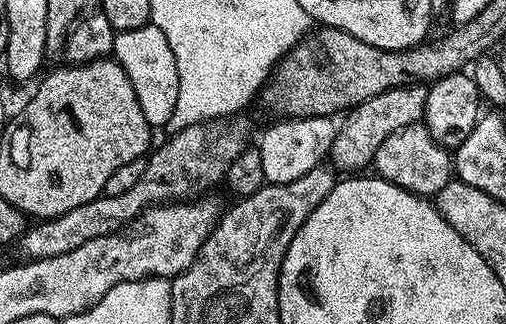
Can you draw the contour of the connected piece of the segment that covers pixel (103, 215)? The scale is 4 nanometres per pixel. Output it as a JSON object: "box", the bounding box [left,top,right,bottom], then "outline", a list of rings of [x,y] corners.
{"box":[18,119,247,259],"outline":[[[239,119],[198,121],[179,133],[171,133],[160,149],[150,150],[141,179],[137,179],[137,183],[133,183],[129,191],[112,197],[101,195],[95,201],[85,203],[81,207],[73,207],[73,211],[65,215],[32,224],[19,238],[18,248],[23,248],[27,252],[26,256],[31,259],[65,255],[81,247],[81,243],[89,243],[89,239],[101,239],[101,235],[117,231],[154,205],[187,203],[192,199],[202,198],[199,197],[202,193],[209,192],[218,181],[220,184],[226,178],[227,166],[221,161],[219,165],[219,149],[224,153],[224,158],[230,159],[245,148],[243,132],[246,131],[247,125],[243,121],[235,120]]]}

